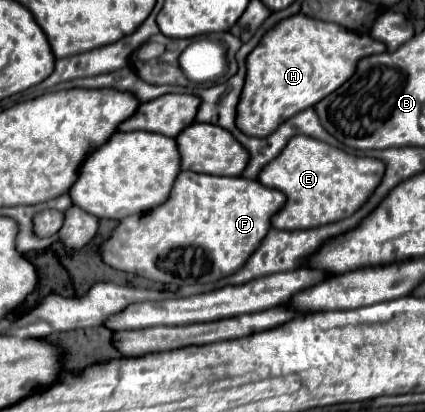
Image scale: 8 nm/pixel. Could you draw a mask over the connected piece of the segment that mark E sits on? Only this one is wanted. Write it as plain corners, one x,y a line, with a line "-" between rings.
296,135
284,147
284,153
262,169
258,181
286,193
288,201
272,219
272,227
294,231
336,223
354,215
380,185
384,169
386,165
380,159
358,157
308,135

